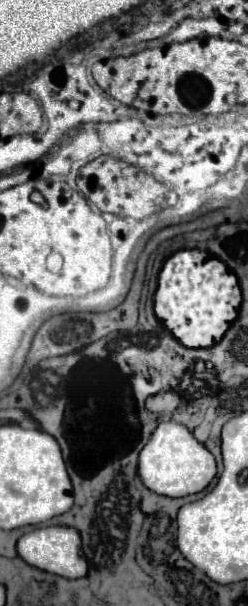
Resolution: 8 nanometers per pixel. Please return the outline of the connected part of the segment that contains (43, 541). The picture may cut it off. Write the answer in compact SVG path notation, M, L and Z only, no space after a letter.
M41 527L35 531L25 533L17 543L19 557L23 557L29 565L35 565L37 569L59 573L67 579L79 579L87 575L87 561L81 555L81 537L79 531L73 527Z

